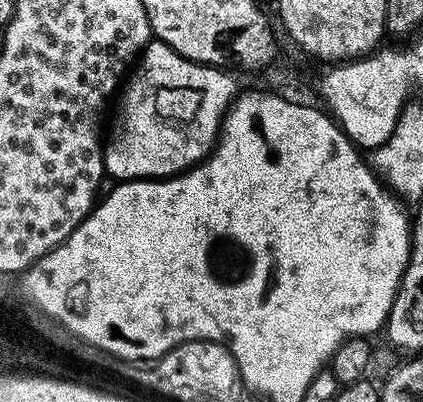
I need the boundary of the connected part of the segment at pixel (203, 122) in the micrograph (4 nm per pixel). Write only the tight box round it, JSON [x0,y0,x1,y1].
[103,39,239,181]

